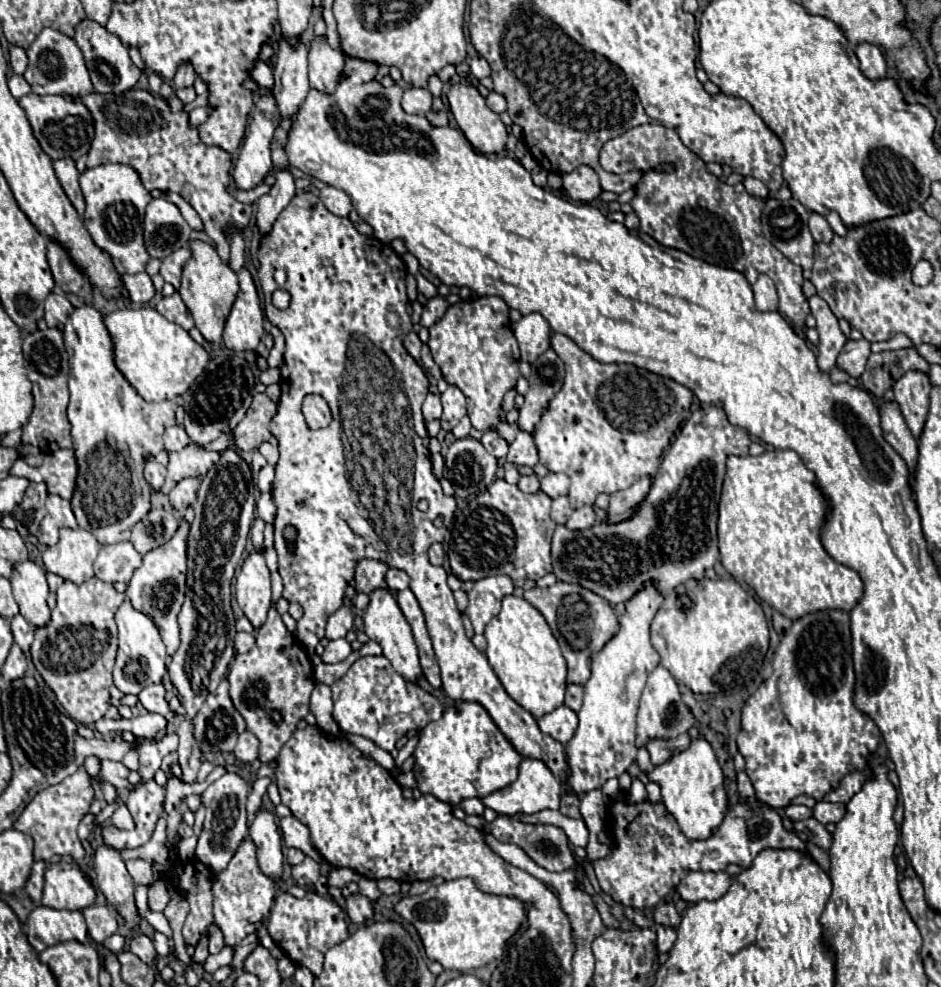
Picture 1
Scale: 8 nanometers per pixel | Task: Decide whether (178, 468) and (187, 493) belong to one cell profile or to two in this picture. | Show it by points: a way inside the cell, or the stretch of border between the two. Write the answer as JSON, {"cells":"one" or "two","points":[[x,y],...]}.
{"cells":"two","points":[[166,498],[168,494],[175,488],[175,485],[179,481],[181,481],[181,479],[187,477],[198,478]]}

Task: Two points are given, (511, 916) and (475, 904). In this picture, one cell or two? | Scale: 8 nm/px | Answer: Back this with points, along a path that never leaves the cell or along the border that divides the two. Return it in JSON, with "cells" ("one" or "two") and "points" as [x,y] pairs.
{"cells":"one","points":[[510,917],[492,913]]}

